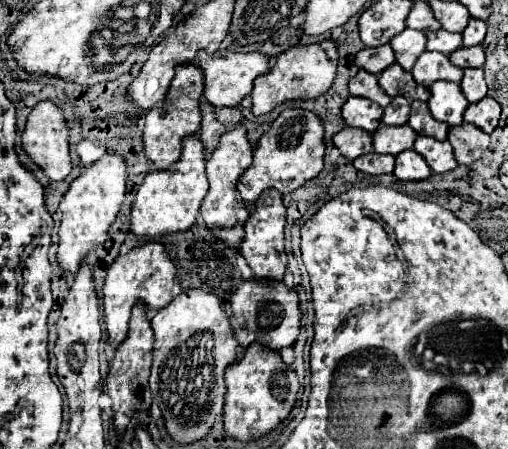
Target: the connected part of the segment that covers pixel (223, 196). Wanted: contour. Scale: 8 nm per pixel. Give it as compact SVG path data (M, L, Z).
M239 125L233 131L227 131L221 141L219 147L211 153L211 157L207 159L207 179L209 179L209 193L205 195L203 203L201 203L201 217L205 221L205 227L213 231L213 235L227 243L229 247L237 249L241 239L243 239L243 225L249 217L247 205L243 203L243 199L239 197L237 191L237 181L239 177L245 173L245 169L251 165L253 159L253 149L251 143L247 141L247 133L245 129Z

